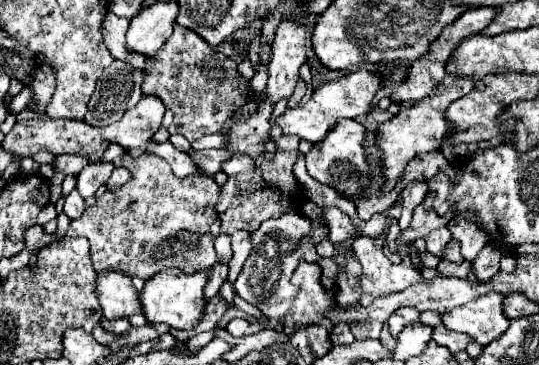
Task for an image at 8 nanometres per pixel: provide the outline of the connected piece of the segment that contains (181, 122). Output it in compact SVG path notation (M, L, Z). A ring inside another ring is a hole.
M174 23L172 37L156 53L148 55L148 59L146 59L146 77L142 83L142 93L160 97L162 103L166 105L166 109L170 109L174 113L174 121L168 127L170 133L182 133L188 141L194 141L208 133L222 131L222 127L228 123L228 119L232 115L236 115L236 111L240 107L246 105L246 99L250 95L248 79L242 79L238 75L236 65L238 63L234 59L228 59L222 53L216 53L214 47L208 47L208 43L202 37L196 37L196 33L192 33L190 29L184 29L178 23Z

